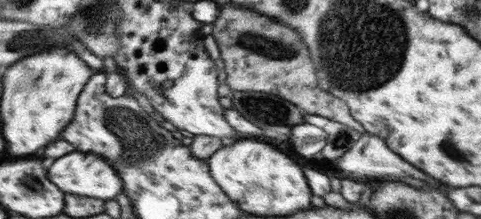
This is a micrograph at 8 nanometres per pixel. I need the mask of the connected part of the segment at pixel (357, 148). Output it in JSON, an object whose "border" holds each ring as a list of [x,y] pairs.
{"border":[[[363,133],[361,139],[349,148],[349,153],[333,163],[333,169],[339,177],[357,179],[357,177],[379,177],[379,179],[393,179],[393,177],[415,177],[423,179],[423,173],[401,157],[391,153],[383,139]]]}

